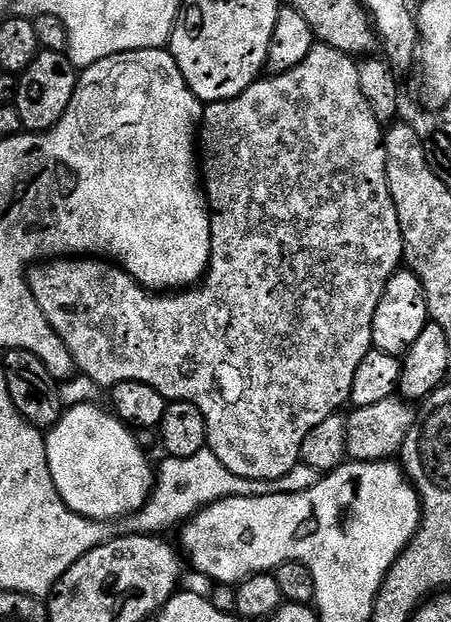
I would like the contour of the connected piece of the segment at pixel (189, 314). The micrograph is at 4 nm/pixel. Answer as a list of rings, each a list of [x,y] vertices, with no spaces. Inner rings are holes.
[[[315,44],[308,52],[308,56],[304,56],[304,60],[300,60],[300,64],[296,64],[296,68],[292,68],[283,74],[259,77],[258,81],[252,83],[240,96],[229,98],[223,102],[209,103],[203,109],[200,127],[200,174],[204,179],[204,193],[210,208],[212,252],[210,253],[210,268],[206,271],[206,277],[202,279],[199,285],[177,292],[155,292],[146,289],[145,286],[138,283],[121,266],[111,264],[106,260],[99,260],[93,256],[67,256],[53,260],[42,260],[37,264],[31,265],[26,271],[26,282],[30,285],[30,291],[36,300],[36,304],[40,304],[40,312],[44,312],[48,324],[52,324],[52,328],[60,336],[60,340],[64,340],[68,352],[72,352],[72,360],[75,367],[83,375],[90,377],[101,388],[113,388],[121,382],[139,382],[140,384],[148,384],[152,388],[156,388],[156,392],[160,392],[160,396],[164,396],[170,402],[191,402],[196,404],[196,408],[200,408],[200,412],[204,416],[207,447],[216,456],[216,460],[220,460],[220,464],[224,464],[224,468],[228,468],[228,472],[236,472],[236,476],[244,476],[248,480],[271,482],[272,480],[280,480],[280,476],[288,476],[288,472],[292,472],[292,468],[300,465],[301,445],[308,432],[311,432],[312,428],[316,428],[318,424],[323,423],[328,417],[339,413],[342,410],[342,405],[345,407],[349,403],[350,393],[352,392],[352,376],[356,376],[356,368],[360,368],[360,360],[364,360],[364,356],[368,356],[368,352],[374,345],[372,324],[376,316],[376,308],[384,296],[384,288],[388,284],[388,280],[398,273],[404,262],[402,256],[404,240],[400,232],[400,216],[396,216],[396,204],[392,204],[392,192],[388,188],[388,180],[386,179],[384,126],[377,122],[372,108],[369,107],[368,100],[364,98],[364,94],[361,91],[358,65],[359,63],[351,55],[340,52],[331,46]]]

